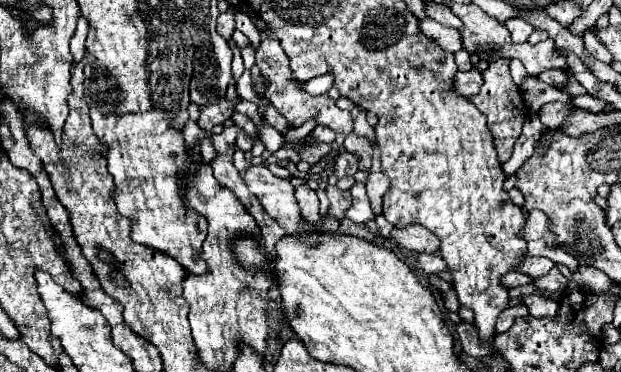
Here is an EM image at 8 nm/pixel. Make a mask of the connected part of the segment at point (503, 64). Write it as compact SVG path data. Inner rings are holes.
M497 59L497 61L489 63L489 67L483 71L483 87L475 97L471 97L471 101L487 117L487 127L493 135L493 143L495 143L499 161L505 163L511 157L513 143L519 137L521 127L529 115L529 111L521 99L519 87L513 83L513 79L509 75L509 59Z

